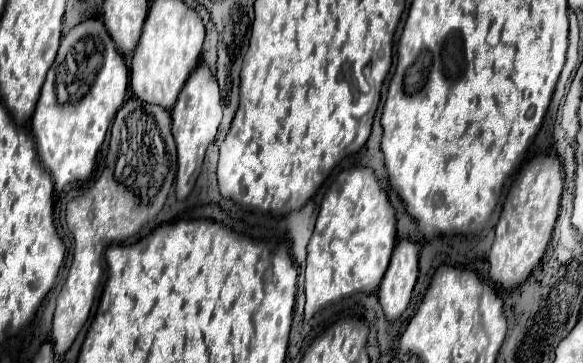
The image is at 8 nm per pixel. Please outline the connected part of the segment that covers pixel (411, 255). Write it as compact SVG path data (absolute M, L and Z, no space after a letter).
M399 240L393 250L389 268L379 286L379 302L389 322L395 322L411 302L411 294L419 276L417 254L419 250L411 240Z

